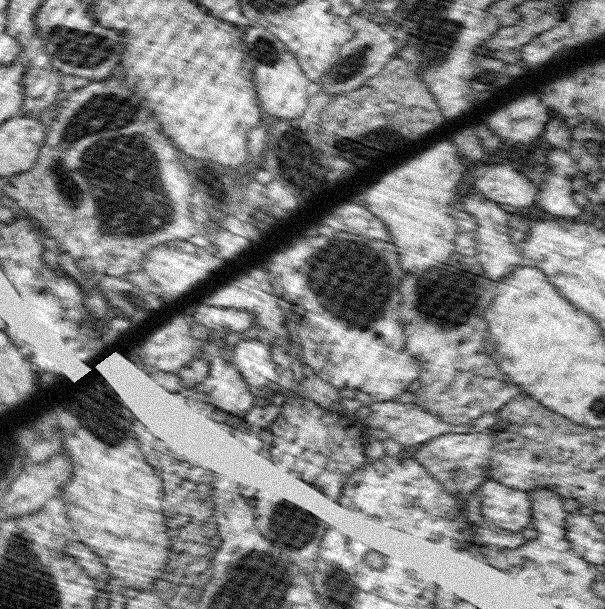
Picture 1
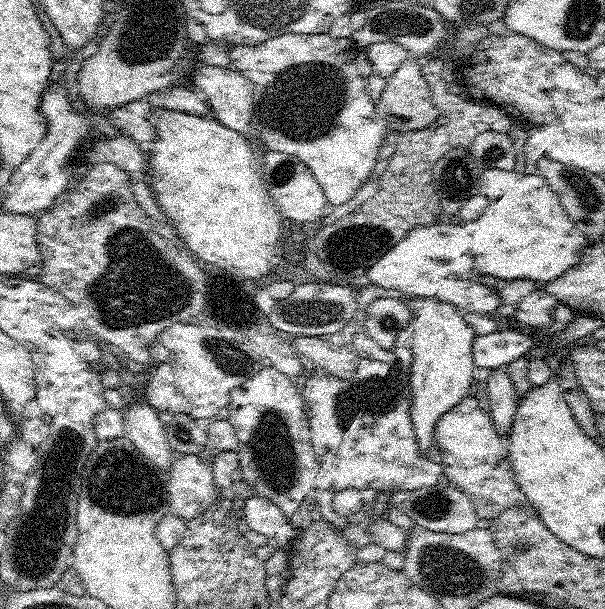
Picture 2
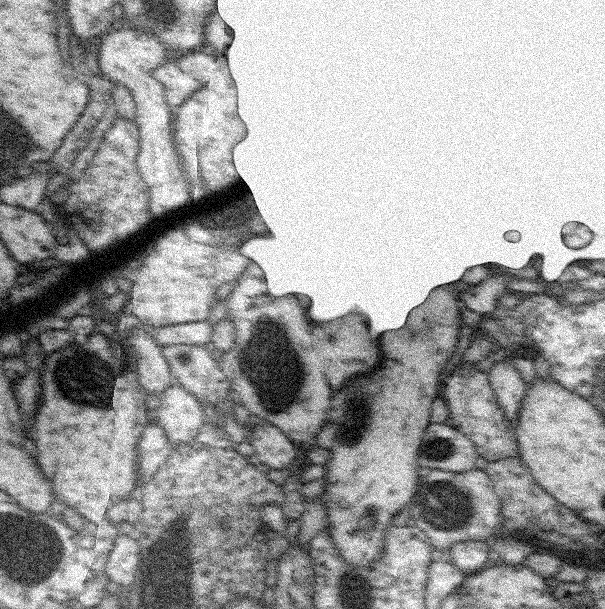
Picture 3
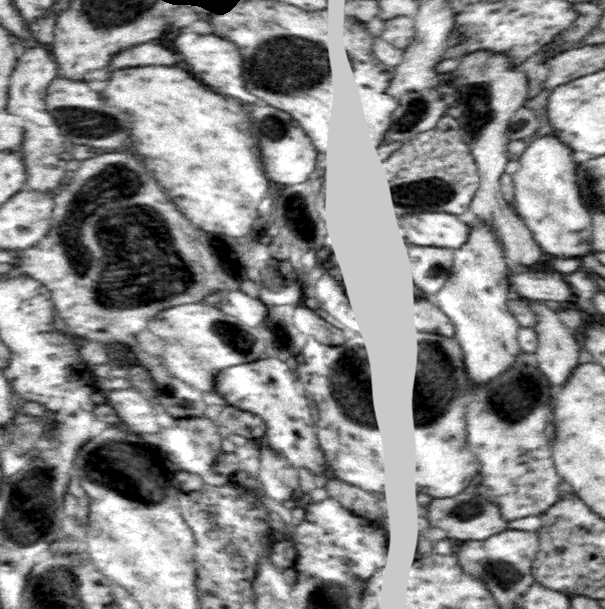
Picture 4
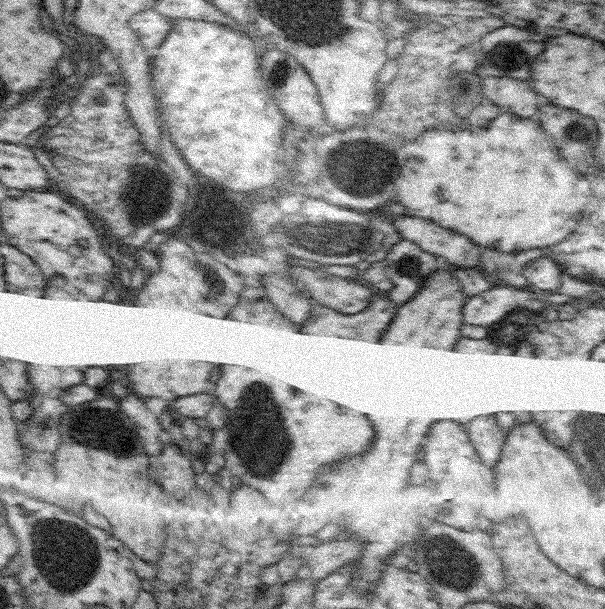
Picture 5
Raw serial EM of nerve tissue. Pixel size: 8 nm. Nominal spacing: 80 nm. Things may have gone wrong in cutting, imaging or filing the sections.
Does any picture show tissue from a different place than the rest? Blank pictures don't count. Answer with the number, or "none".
none

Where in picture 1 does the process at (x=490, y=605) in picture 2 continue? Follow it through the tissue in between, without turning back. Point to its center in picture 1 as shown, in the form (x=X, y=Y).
(x=509, y=508)

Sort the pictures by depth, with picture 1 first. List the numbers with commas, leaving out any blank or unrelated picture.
1, 4, 2, 5, 3

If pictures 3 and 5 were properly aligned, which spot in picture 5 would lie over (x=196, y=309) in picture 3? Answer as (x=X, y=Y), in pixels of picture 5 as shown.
(x=191, y=384)

